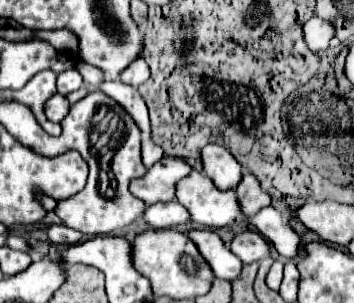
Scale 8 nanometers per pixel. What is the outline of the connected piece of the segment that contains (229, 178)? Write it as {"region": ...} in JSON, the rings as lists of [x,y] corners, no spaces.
{"region":[[[208,144],[202,148],[202,166],[204,174],[212,178],[216,188],[228,190],[236,188],[242,180],[242,168],[236,158],[218,144]]]}

